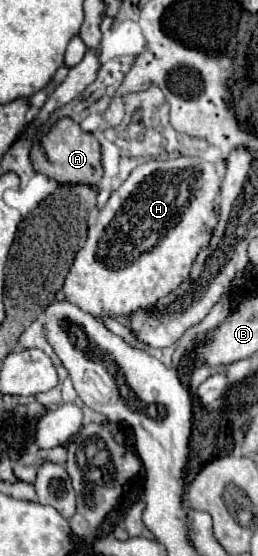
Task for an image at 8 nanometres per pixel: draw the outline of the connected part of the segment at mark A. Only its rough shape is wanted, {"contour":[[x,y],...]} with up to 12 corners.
{"contour":[[69,117],[31,159],[57,183],[93,187],[103,177],[101,145]]}

